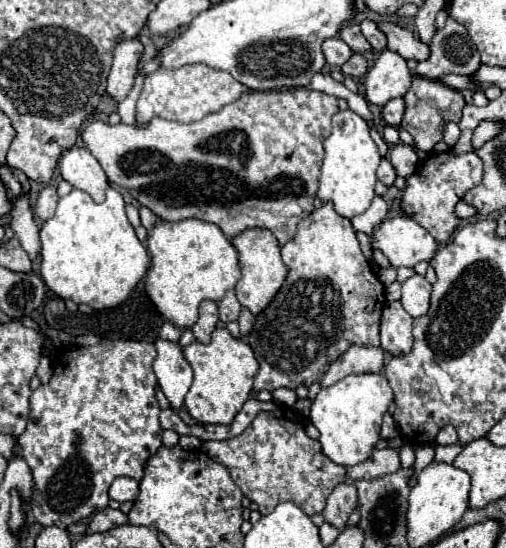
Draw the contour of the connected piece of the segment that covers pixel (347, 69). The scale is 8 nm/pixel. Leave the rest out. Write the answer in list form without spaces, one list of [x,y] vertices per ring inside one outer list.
[[[352,54],[352,58],[342,66],[342,74],[352,76],[352,78],[364,76],[366,70],[368,70],[368,62],[364,60],[362,54]]]

